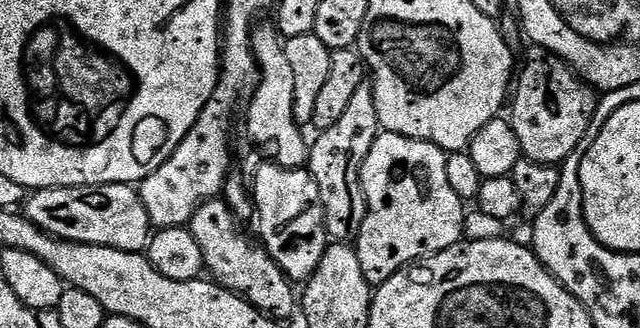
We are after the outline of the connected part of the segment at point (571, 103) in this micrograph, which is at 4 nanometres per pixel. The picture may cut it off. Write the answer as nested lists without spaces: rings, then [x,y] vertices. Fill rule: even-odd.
[[[537,45],[529,49],[530,60],[523,67],[521,64],[516,75],[508,118],[516,133],[516,141],[520,141],[522,158],[531,159],[534,163],[560,165],[583,146],[599,96],[590,84],[583,83],[573,69],[563,63],[559,55]]]

